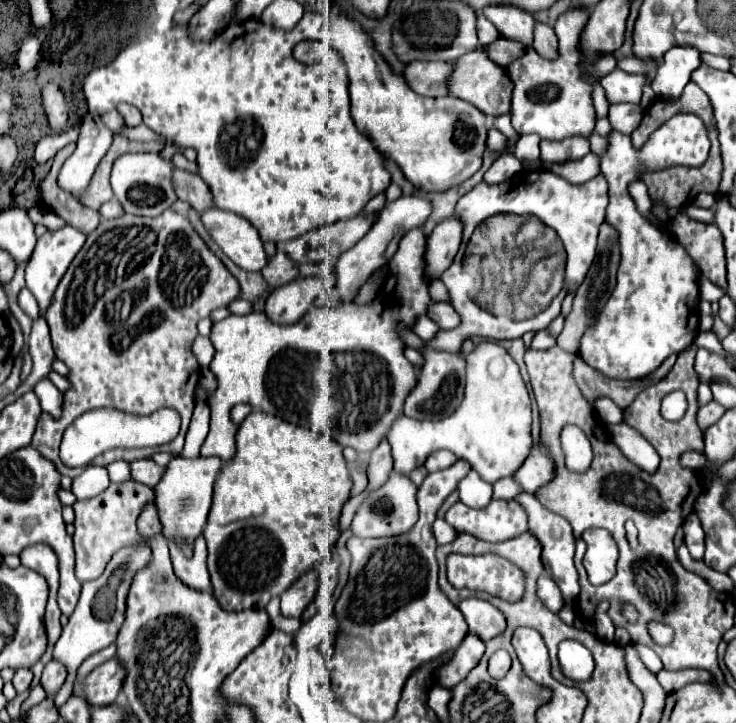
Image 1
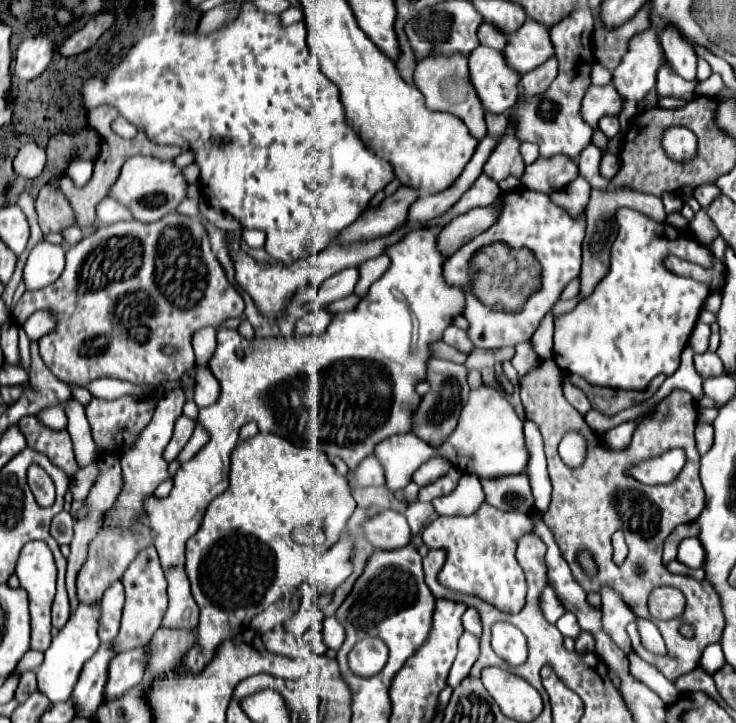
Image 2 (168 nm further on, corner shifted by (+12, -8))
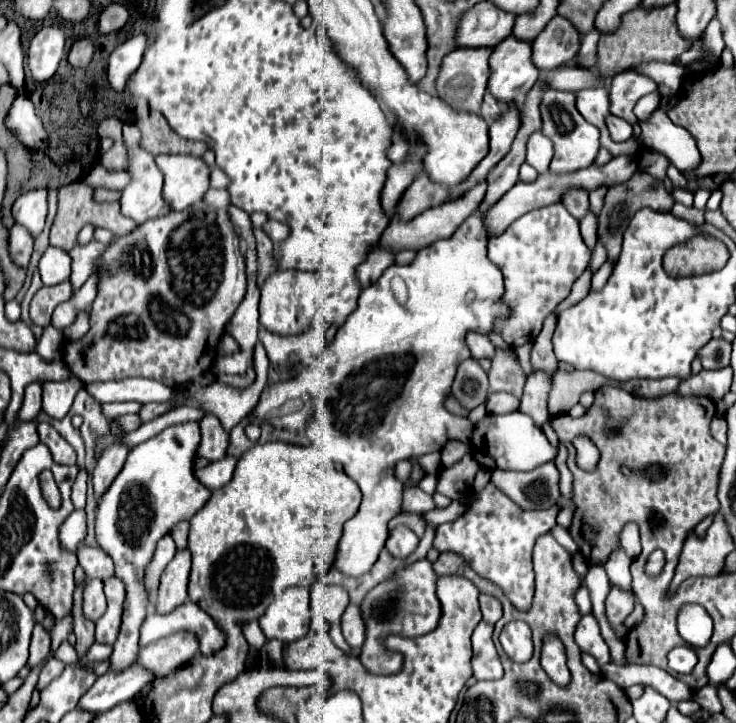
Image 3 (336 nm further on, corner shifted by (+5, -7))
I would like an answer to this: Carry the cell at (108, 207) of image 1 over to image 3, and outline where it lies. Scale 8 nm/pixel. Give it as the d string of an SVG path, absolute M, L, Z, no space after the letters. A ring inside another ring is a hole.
M125 124L123 126L123 142L127 146L127 154L129 154L129 164L127 164L127 172L131 176L131 182L127 184L127 188L123 188L121 192L121 212L129 218L133 218L135 222L143 224L151 218L157 218L157 216L163 216L163 214L169 214L171 208L167 206L161 190L163 190L163 174L159 172L159 168L155 166L155 158L153 154L149 154L147 150L141 148L141 132L137 126L133 124Z

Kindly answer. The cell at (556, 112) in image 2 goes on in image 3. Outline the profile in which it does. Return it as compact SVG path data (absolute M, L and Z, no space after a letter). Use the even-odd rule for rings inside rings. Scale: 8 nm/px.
M547 90L541 100L541 118L543 118L543 134L553 140L555 156L551 160L551 172L565 174L587 168L595 162L599 152L599 130L591 126L575 108L575 94L573 92L559 92Z

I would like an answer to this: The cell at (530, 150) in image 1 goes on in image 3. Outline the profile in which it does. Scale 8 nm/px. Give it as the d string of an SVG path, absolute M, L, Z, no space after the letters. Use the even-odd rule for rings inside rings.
M541 130L531 134L527 142L527 158L525 162L531 164L539 174L545 174L549 170L549 162L553 158L553 142L543 136Z

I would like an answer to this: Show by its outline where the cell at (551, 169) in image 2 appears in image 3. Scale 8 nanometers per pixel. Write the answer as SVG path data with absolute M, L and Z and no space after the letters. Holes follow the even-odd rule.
M573 190L567 196L563 196L563 206L569 210L569 214L575 220L581 222L589 212L589 198L587 198L587 194L583 190Z

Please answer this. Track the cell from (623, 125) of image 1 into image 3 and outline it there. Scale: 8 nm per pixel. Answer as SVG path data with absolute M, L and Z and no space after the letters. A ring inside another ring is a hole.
M609 116L607 118L607 128L611 132L611 138L615 142L625 142L633 136L633 130L631 130L631 124L623 122L621 118L615 118L615 116Z

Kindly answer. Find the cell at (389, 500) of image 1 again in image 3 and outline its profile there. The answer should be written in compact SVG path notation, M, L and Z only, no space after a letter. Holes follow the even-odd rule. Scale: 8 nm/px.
M397 526L391 534L389 534L389 540L387 540L387 550L391 552L391 556L395 558L401 558L405 560L409 554L415 552L419 544L419 538L405 526Z

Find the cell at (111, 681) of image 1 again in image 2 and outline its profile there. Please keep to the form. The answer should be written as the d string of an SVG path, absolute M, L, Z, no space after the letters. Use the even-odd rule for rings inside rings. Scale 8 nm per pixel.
M144 649L118 653L108 667L108 683L104 687L104 701L124 695L142 681L144 675Z

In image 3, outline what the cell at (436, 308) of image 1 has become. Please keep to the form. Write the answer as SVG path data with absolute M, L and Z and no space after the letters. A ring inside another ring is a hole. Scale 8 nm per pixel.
M469 332L467 334L467 346L471 350L471 356L473 358L493 358L495 356L495 346L489 338L481 336L481 334L475 334L475 332Z

